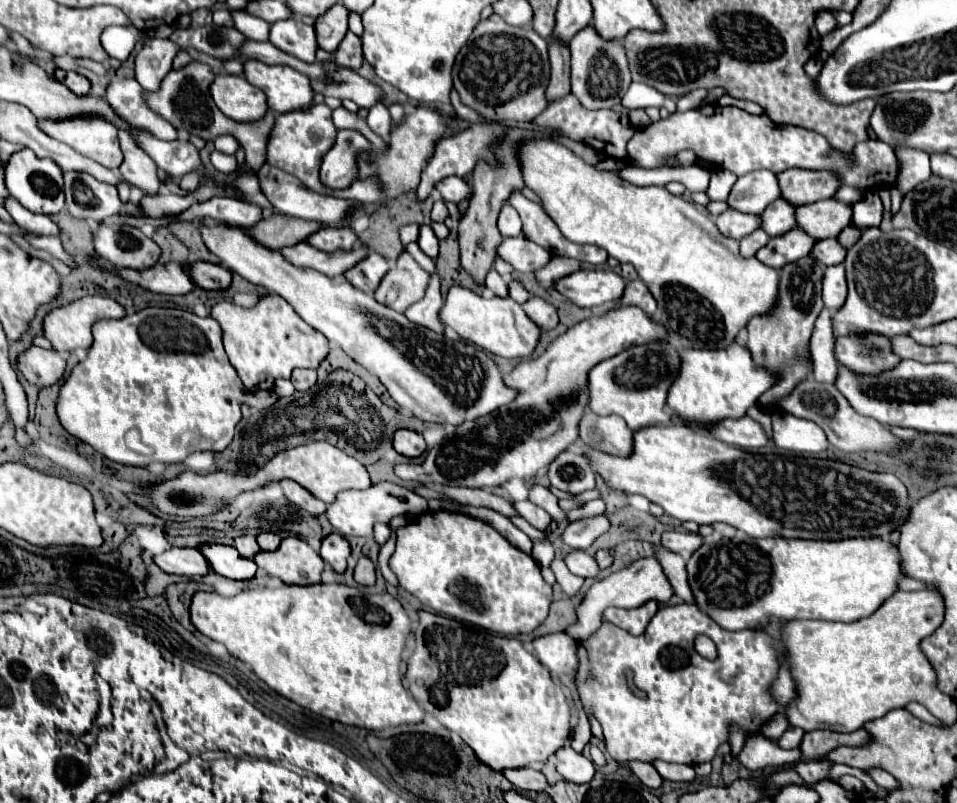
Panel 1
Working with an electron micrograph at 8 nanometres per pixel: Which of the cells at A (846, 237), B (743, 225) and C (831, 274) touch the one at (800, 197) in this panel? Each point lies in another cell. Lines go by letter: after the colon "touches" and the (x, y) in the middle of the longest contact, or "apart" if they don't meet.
A: apart
B: apart
C: apart

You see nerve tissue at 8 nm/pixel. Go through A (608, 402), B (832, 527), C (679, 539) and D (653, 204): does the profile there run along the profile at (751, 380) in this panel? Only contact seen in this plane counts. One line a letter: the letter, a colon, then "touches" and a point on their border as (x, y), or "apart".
A: touches (672, 383)
B: touches (687, 425)
C: apart
D: touches (708, 349)

